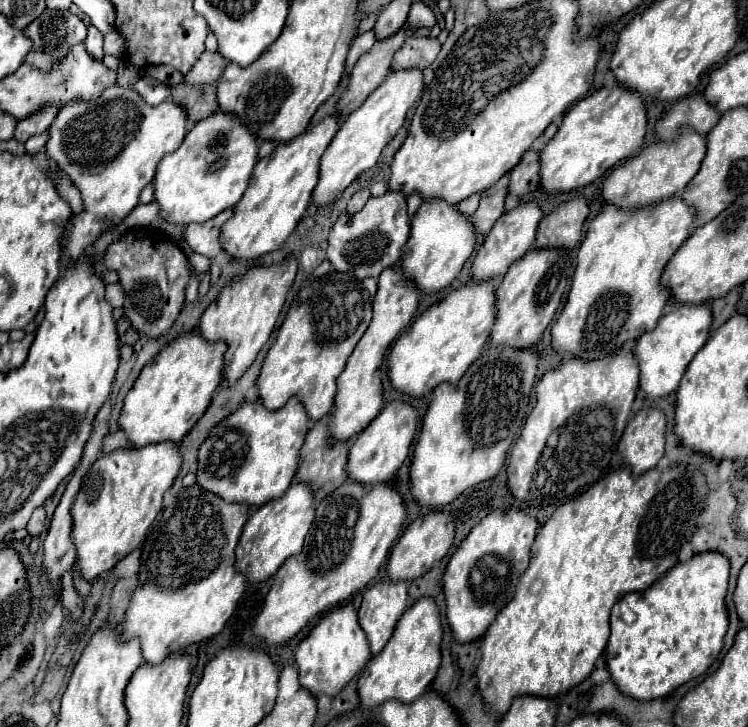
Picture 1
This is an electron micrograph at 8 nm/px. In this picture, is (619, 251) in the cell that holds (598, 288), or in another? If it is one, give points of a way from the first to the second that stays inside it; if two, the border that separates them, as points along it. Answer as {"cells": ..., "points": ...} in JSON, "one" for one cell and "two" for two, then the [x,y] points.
{"cells":"one","points":[[599,270]]}

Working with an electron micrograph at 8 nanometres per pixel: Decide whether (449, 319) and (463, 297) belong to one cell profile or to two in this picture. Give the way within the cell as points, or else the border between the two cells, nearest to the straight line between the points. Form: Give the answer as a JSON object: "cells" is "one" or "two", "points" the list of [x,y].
{"cells":"one","points":[[460,309]]}

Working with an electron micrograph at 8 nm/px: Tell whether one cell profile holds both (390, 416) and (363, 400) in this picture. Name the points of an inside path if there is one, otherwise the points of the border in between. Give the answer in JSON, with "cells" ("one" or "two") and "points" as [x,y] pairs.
{"cells":"two","points":[[348,442],[360,434],[362,430],[366,429],[366,426],[381,412],[384,403]]}

